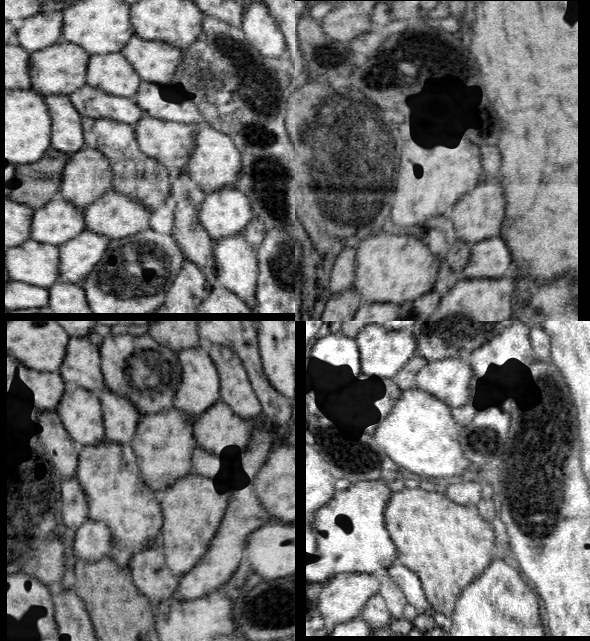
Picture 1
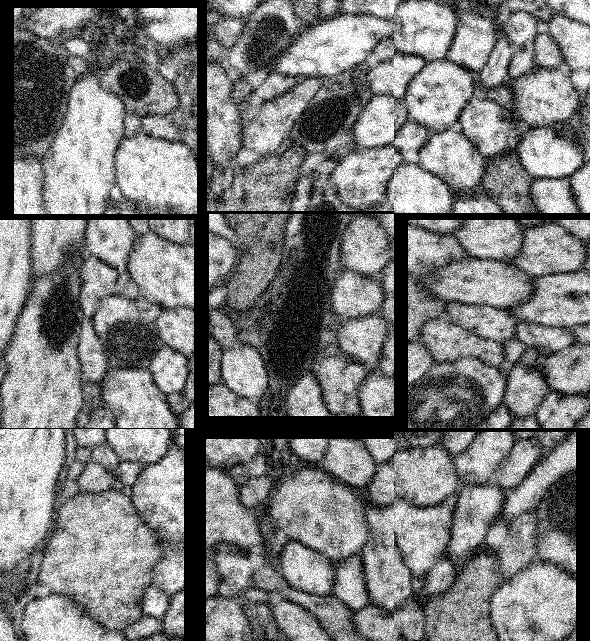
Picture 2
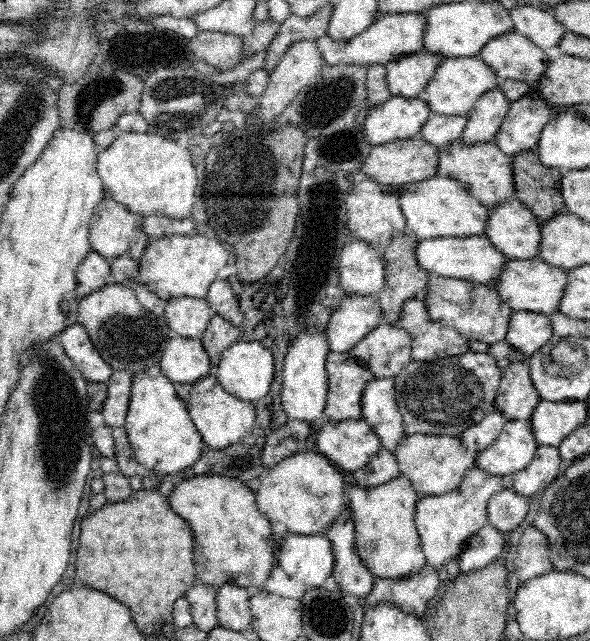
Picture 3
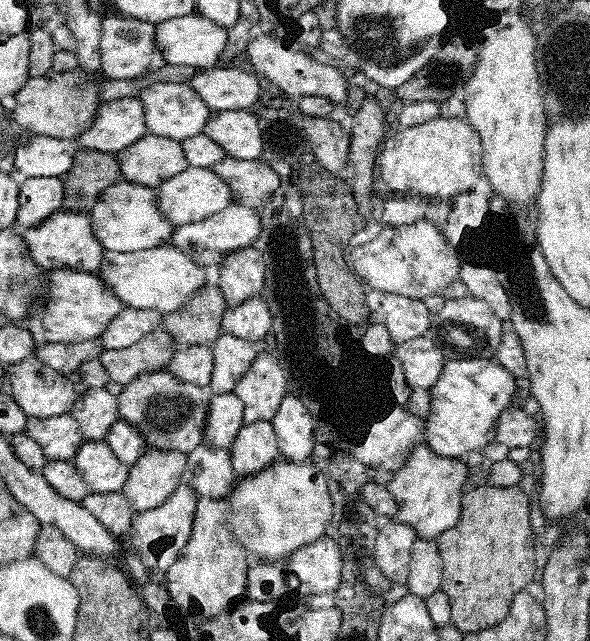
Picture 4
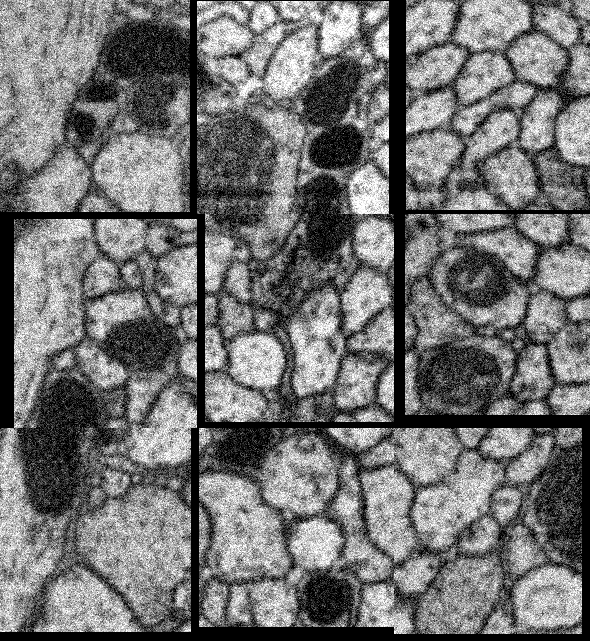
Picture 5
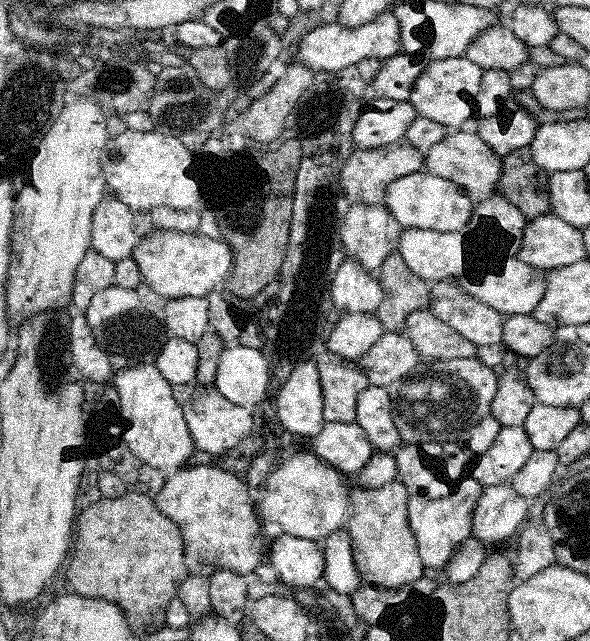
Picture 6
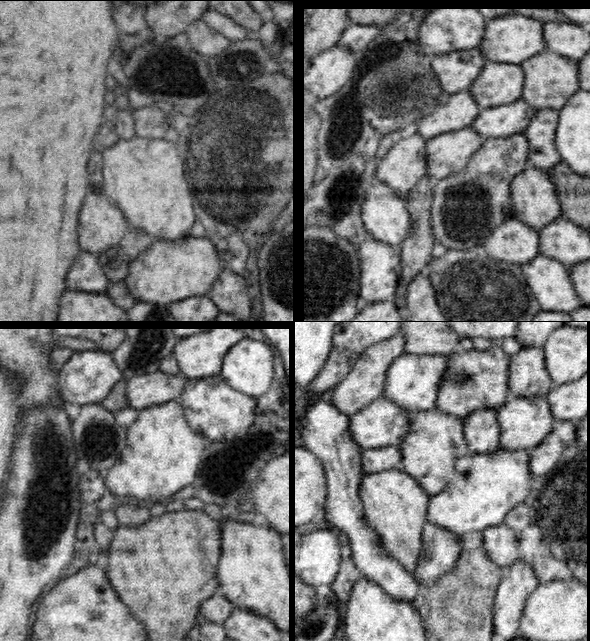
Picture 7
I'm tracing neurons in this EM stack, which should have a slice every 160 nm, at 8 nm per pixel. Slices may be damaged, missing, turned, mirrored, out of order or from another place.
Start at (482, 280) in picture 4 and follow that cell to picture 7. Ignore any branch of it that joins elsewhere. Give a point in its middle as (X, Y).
(86, 275)

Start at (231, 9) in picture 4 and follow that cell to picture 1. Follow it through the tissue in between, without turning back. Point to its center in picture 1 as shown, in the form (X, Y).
(261, 33)

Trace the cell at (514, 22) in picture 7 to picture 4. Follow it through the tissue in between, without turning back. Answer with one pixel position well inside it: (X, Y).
(191, 41)

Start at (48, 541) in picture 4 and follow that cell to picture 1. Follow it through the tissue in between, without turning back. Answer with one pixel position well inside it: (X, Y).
(46, 564)

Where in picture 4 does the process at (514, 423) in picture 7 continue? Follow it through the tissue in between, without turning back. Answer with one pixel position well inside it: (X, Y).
(101, 472)

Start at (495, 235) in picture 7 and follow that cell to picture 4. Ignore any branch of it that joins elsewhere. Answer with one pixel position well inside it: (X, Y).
(196, 194)

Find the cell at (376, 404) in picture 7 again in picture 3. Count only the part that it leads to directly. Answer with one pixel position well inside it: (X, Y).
(349, 445)

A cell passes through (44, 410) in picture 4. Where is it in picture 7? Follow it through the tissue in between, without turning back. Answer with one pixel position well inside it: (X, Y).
(571, 351)

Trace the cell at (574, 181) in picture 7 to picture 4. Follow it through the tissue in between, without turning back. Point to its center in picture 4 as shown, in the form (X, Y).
(93, 170)

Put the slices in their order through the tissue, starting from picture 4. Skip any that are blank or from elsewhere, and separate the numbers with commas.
4, 2, 6, 3, 5, 1, 7

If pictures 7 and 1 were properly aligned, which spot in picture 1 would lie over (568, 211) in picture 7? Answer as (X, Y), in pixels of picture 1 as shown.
(41, 194)

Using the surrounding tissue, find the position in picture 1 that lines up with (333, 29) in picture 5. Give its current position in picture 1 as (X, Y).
(258, 16)

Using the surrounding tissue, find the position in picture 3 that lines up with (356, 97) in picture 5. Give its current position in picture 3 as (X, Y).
(361, 97)

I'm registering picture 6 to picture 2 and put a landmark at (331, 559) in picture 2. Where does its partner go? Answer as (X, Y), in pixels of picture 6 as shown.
(313, 548)

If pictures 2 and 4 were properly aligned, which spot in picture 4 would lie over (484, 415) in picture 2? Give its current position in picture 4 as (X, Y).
(127, 425)

